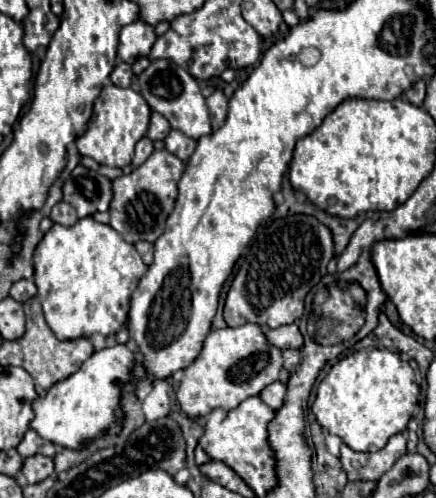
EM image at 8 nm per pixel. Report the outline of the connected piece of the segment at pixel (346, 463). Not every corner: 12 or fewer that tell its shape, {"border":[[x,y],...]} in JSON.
{"border":[[396,434],[378,452],[340,446],[348,480],[378,480],[406,454]]}

